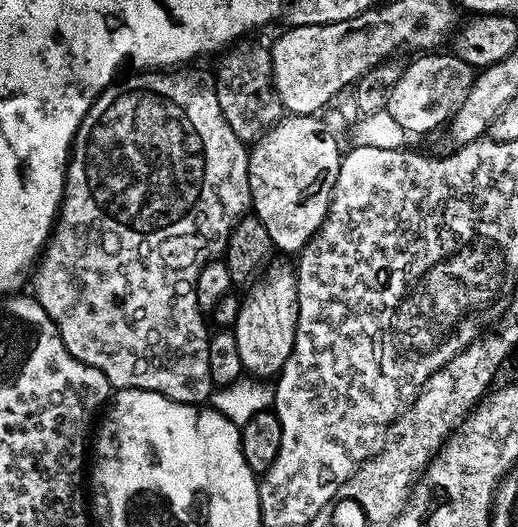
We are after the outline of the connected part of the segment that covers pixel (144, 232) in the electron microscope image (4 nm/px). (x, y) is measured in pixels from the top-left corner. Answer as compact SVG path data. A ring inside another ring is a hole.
M180 73L129 74L130 77L125 83L116 81L105 89L80 122L68 161L68 177L64 180L64 202L60 206L52 238L49 239L48 246L44 249L34 271L34 283L36 279L34 298L56 322L62 341L70 354L78 362L101 371L113 388L146 389L162 393L179 403L200 405L212 395L214 384L210 377L208 356L209 324L196 305L196 282L198 273L206 264L223 256L224 249L228 246L229 235L251 208L252 194L248 184L250 151L234 133L234 129L230 129L222 113L222 105L218 105L215 82L211 78L199 79L196 75L176 74Z

